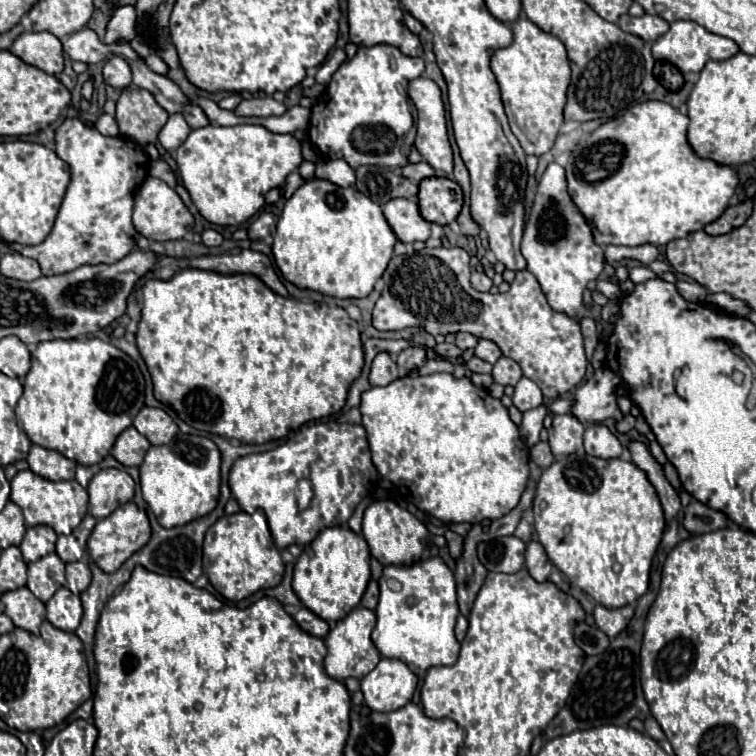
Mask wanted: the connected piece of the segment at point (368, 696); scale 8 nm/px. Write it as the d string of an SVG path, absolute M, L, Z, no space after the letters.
M380 658L378 666L360 684L366 704L376 712L392 712L406 706L416 690L416 674L400 660Z

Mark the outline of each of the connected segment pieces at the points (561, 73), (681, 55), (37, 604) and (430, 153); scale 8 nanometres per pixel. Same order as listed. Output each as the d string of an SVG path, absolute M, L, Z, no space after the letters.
M524 14L514 22L514 42L508 48L500 48L492 54L492 72L500 84L502 90L502 102L510 120L510 126L520 140L526 154L544 154L554 146L554 140L560 132L560 126L564 124L564 106L566 106L566 90L570 86L570 60L566 54L566 48L554 34L544 32L534 22L530 22Z
M686 20L672 22L670 30L652 44L652 56L656 60L672 62L674 66L678 66L678 70L682 74L700 72L708 60L728 60L736 54L738 54L738 46L734 40L718 36L714 32L708 32L704 26L700 26L696 22L686 22Z
M28 588L4 592L2 602L4 614L14 622L14 626L28 630L32 634L40 632L40 624L46 616L46 606Z
M414 78L408 88L408 96L414 102L417 111L417 134L414 147L422 154L422 158L440 174L452 174L452 148L448 142L448 130L446 130L446 114L444 104L440 98L440 88L430 78Z

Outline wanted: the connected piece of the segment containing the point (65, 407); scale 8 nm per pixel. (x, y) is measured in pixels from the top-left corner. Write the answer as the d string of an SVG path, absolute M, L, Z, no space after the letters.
M98 338L40 342L32 352L32 368L24 380L24 394L18 400L16 418L20 428L34 444L56 450L76 464L92 466L104 460L110 454L118 434L132 426L130 416L138 414L138 410L144 406L144 388L146 382L138 364L108 342Z

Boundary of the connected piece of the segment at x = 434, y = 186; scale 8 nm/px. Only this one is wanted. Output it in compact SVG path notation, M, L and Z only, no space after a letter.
M444 176L424 178L418 190L418 206L424 220L442 226L452 224L462 210L462 188Z

